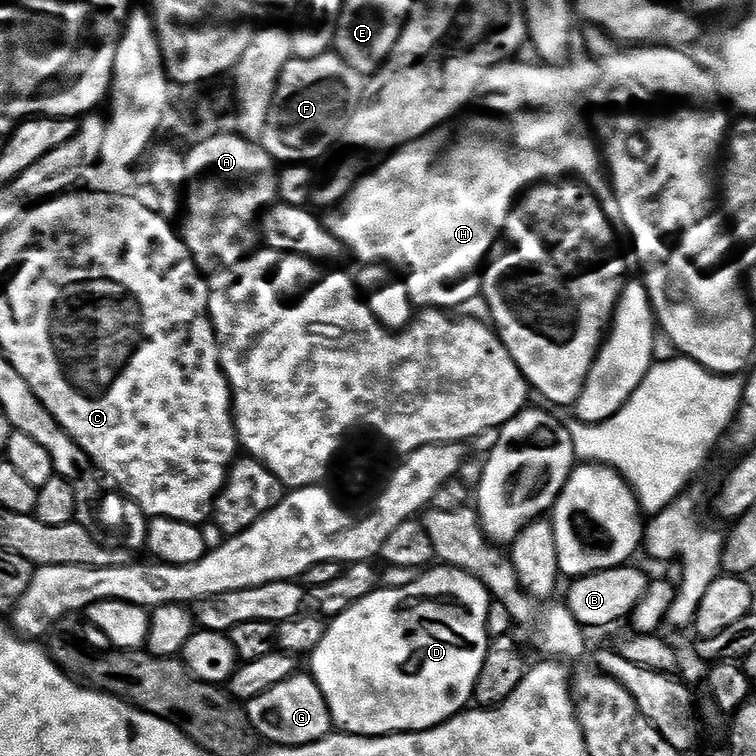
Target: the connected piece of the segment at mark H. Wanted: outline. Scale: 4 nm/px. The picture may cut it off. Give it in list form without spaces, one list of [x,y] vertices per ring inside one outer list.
[[[559,107],[517,112],[514,116],[503,118],[468,120],[457,128],[441,126],[413,144],[397,148],[377,172],[369,176],[367,173],[356,181],[355,188],[338,210],[327,213],[330,234],[334,234],[334,238],[338,238],[349,253],[353,252],[361,265],[383,264],[393,269],[404,268],[402,279],[406,290],[413,305],[421,309],[453,310],[470,303],[475,296],[477,299],[481,295],[477,273],[497,247],[517,200],[528,189],[545,182],[575,178],[583,182],[597,199],[605,199],[604,212],[609,220],[620,220],[618,198],[611,191],[609,177],[602,171],[602,156],[597,141],[590,128],[588,133],[583,118],[572,111],[576,110]]]

